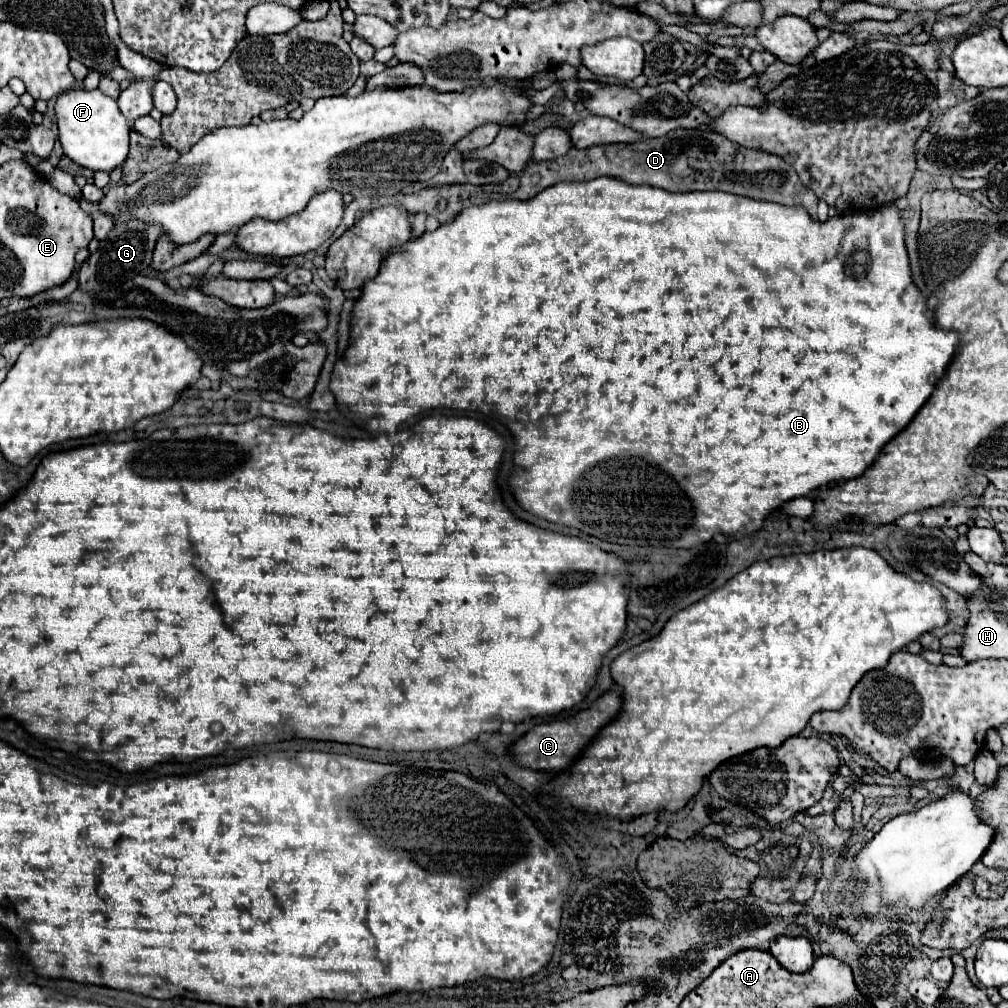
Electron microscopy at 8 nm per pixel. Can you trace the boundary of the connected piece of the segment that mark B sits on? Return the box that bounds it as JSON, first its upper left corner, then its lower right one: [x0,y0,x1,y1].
[331,177,957,549]

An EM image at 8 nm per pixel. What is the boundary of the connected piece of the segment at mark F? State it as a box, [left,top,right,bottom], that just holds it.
[55,89,129,173]

